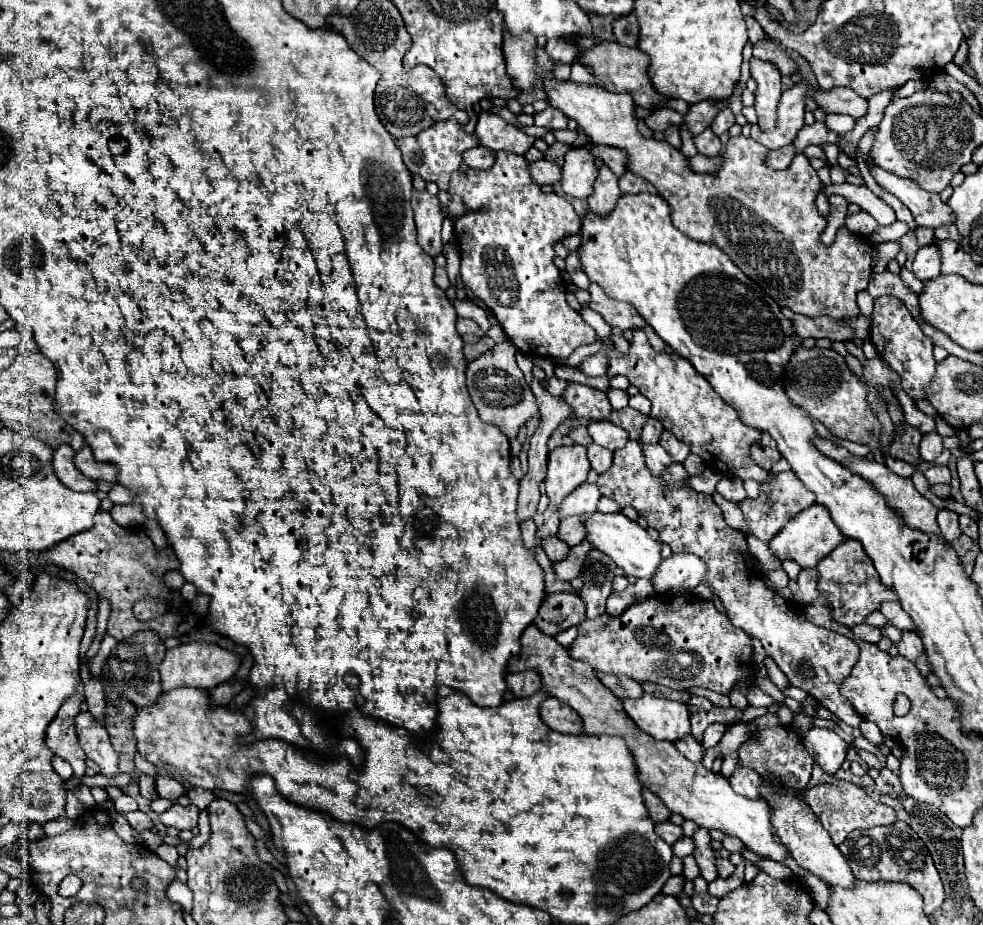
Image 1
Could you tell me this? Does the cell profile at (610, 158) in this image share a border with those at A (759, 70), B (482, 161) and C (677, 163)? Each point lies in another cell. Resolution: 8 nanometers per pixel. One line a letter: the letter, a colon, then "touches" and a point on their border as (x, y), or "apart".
A: apart
B: apart
C: touches (618, 147)

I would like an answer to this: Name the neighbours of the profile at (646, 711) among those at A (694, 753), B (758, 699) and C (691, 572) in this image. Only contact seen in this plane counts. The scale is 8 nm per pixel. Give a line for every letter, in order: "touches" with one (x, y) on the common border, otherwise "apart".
A: touches (682, 738)
B: apart
C: apart

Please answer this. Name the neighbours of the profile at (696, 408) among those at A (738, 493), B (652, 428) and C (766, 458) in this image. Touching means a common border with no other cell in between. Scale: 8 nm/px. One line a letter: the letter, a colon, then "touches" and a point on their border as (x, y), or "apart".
A: touches (733, 477)
B: touches (658, 420)
C: touches (751, 455)

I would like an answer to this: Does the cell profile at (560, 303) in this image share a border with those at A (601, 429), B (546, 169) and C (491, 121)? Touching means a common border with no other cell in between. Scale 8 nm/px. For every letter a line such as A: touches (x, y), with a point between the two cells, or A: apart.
A: apart
B: touches (531, 175)
C: touches (510, 151)

